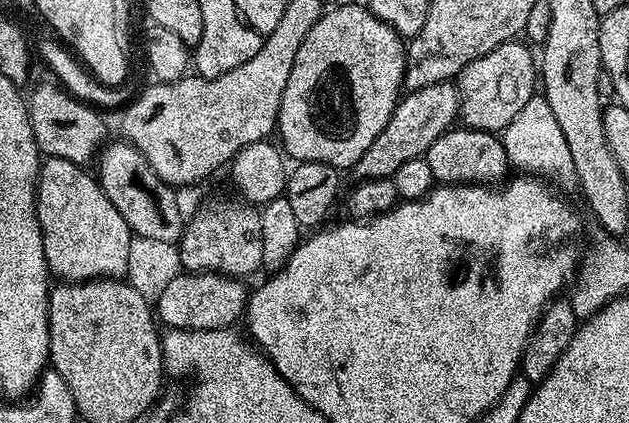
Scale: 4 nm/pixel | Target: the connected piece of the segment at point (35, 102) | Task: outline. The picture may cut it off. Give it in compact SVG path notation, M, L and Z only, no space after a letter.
M54 82L53 84L40 83L26 98L26 111L30 117L34 139L39 151L46 158L68 160L72 164L85 167L99 157L100 151L107 141L106 122L93 105L67 93L61 85Z

